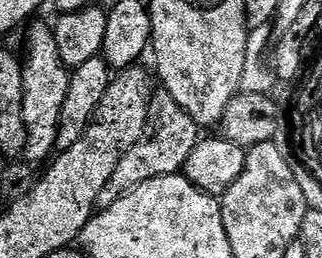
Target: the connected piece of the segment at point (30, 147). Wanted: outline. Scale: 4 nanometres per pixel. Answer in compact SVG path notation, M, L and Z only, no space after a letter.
M32 21L26 27L26 30L28 29L27 51L21 54L21 65L23 68L23 119L27 133L25 158L28 163L38 164L37 162L43 161L46 163L55 150L57 128L61 120L61 104L65 104L65 92L69 92L71 80L68 67L63 65L57 52L54 29L48 23L46 26L43 22L34 22Z

